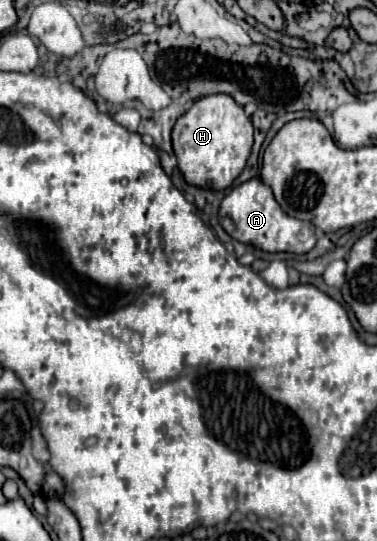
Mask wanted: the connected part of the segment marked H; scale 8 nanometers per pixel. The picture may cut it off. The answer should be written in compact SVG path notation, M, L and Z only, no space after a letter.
M208 95L194 101L172 129L174 155L186 183L214 191L228 189L246 167L254 143L252 135L250 117L230 95Z

